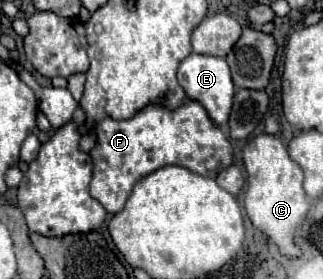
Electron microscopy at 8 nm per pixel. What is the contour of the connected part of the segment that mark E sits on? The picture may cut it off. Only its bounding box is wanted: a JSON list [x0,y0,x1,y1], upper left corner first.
[178,53,234,125]

